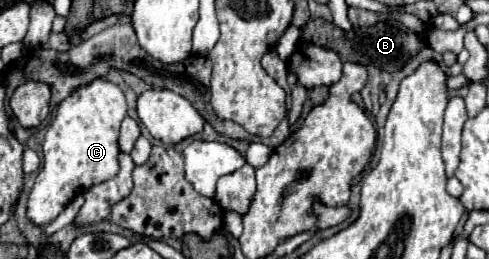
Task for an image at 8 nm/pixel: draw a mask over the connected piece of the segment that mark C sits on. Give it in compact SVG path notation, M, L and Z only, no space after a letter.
M96 79L96 83L80 87L80 91L74 91L68 99L64 99L64 103L58 105L56 117L44 139L44 167L36 175L26 207L30 223L46 227L76 195L118 173L118 131L124 117L124 93L118 85L106 79Z

